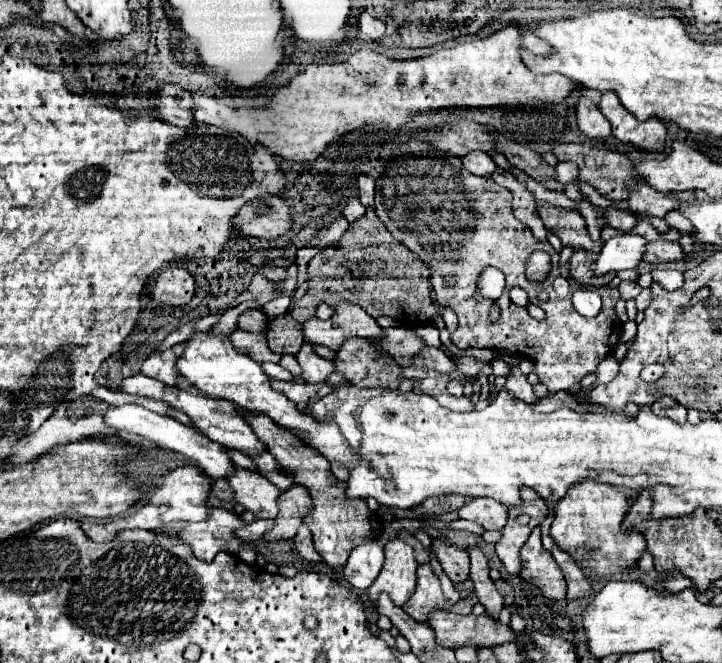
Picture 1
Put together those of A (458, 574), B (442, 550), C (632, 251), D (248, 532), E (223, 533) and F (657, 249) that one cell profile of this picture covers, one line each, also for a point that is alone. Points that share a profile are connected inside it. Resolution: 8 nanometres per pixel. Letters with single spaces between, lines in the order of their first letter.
A B
C
D
E
F

